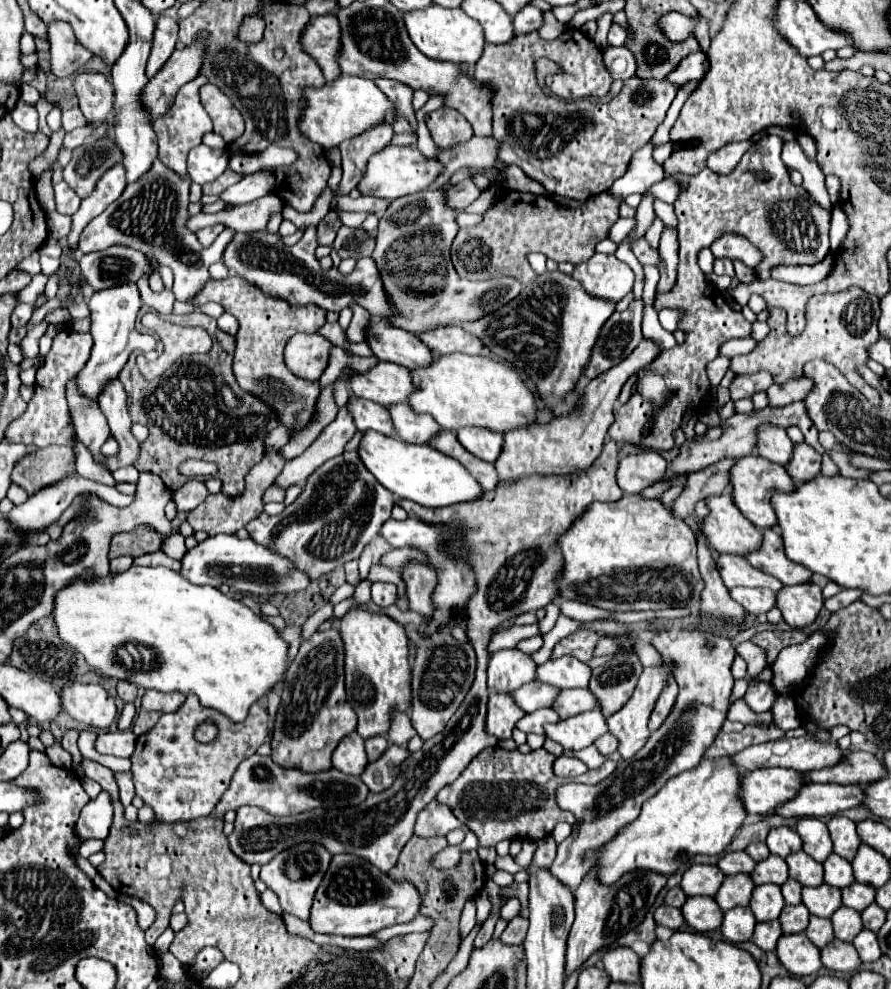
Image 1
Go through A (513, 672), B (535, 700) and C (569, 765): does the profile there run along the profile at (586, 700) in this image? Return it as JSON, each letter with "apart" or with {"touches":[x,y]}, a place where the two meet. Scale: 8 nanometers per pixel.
{"A":"apart","B":{"touches":[555,699]},"C":"apart"}

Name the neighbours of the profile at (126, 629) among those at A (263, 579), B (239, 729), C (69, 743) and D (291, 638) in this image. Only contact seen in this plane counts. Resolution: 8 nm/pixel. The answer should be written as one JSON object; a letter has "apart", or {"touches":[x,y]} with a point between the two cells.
{"A":{"touches":[197,584]},"B":{"touches":[221,713]},"C":"apart","D":{"touches":[287,644]}}

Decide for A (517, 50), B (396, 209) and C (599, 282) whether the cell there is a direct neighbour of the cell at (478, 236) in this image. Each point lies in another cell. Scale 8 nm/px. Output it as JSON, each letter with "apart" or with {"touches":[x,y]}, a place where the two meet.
{"A":{"touches":[594,195]},"B":{"touches":[476,280]},"C":{"touches":[585,260]}}

